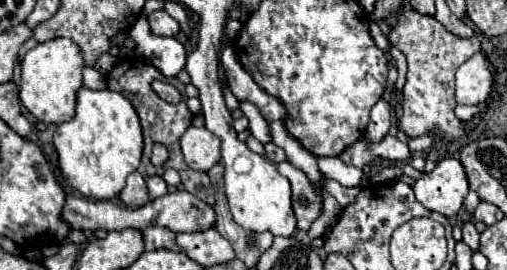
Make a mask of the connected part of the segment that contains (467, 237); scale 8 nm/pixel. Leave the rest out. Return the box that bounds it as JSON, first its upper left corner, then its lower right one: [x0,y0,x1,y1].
[462,224,478,252]

